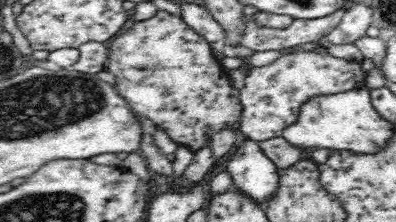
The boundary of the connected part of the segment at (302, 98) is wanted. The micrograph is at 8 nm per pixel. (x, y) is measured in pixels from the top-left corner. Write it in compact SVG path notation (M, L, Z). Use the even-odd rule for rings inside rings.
M297 52L284 54L266 67L252 67L245 76L245 85L239 90L243 106L239 129L248 139L265 141L281 136L285 127L297 123L299 109L308 100L318 96L341 94L366 89L366 72L360 62L337 59L329 53Z

